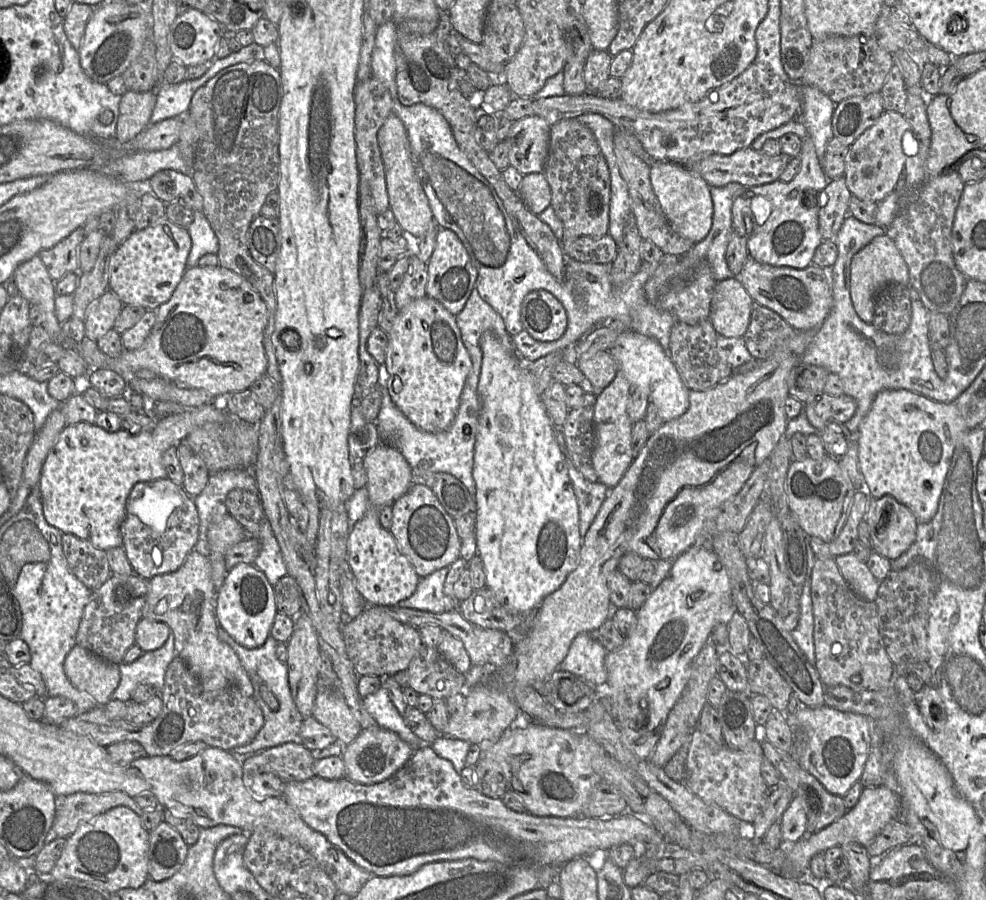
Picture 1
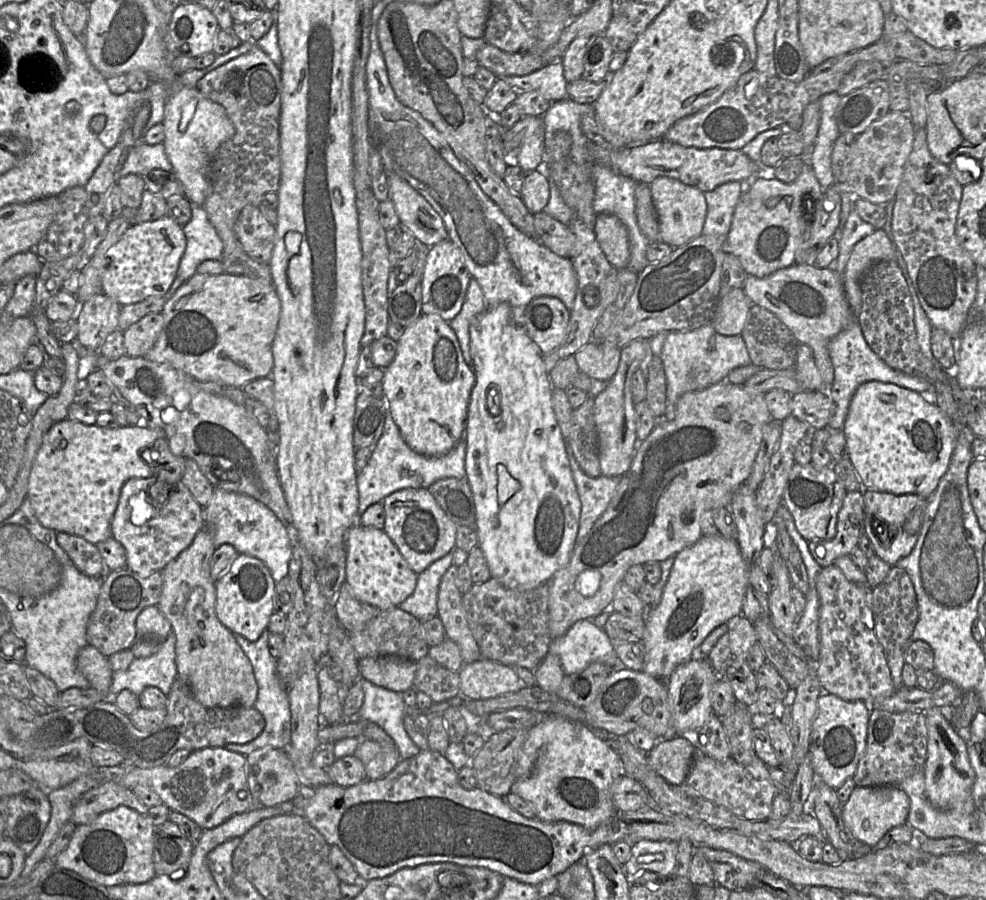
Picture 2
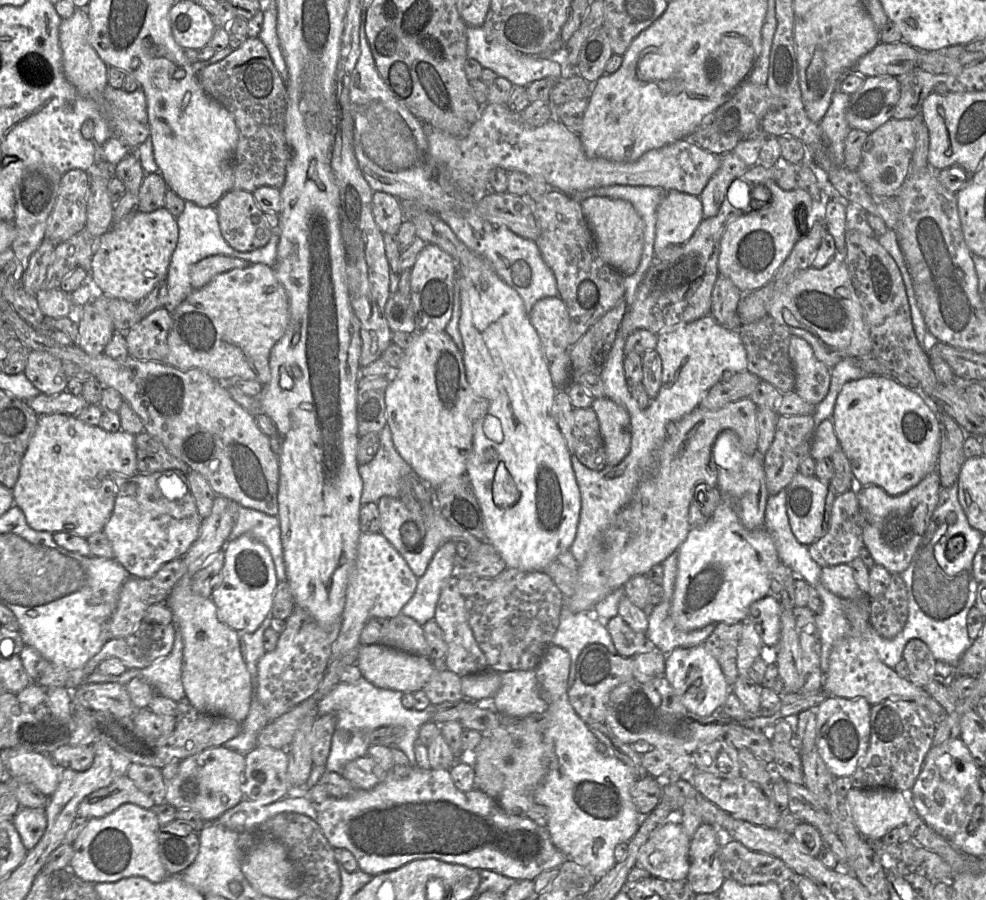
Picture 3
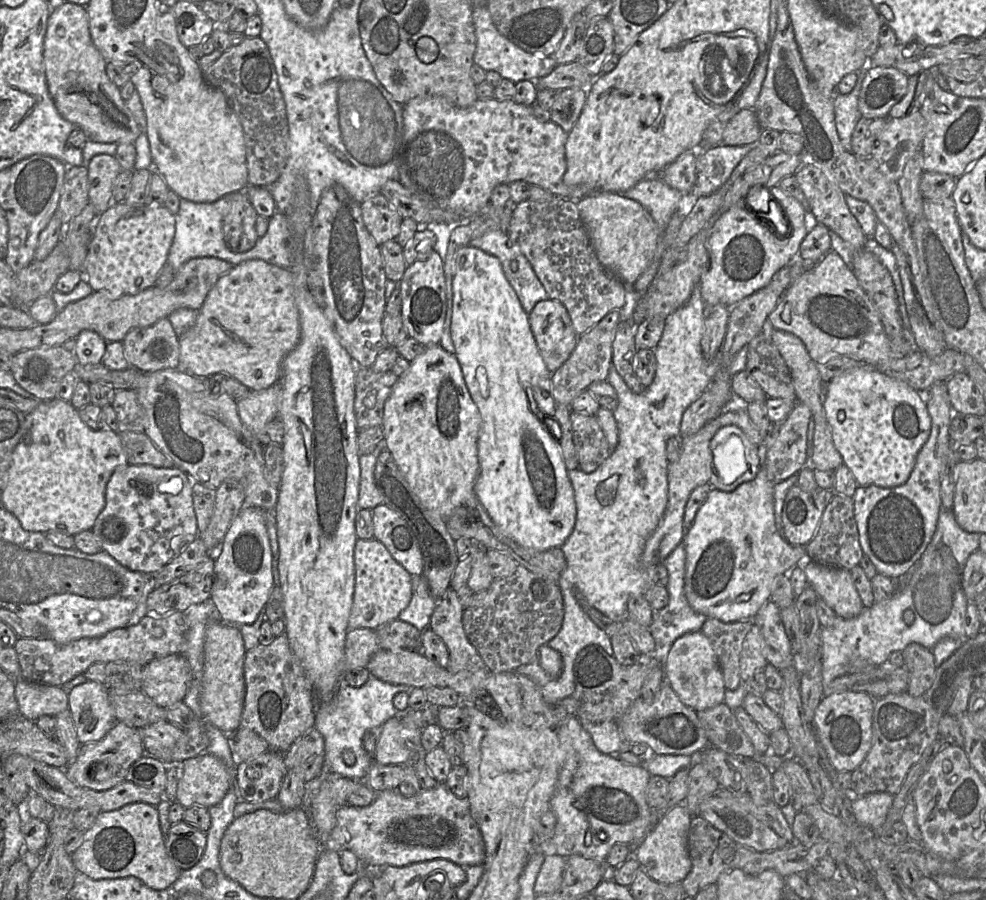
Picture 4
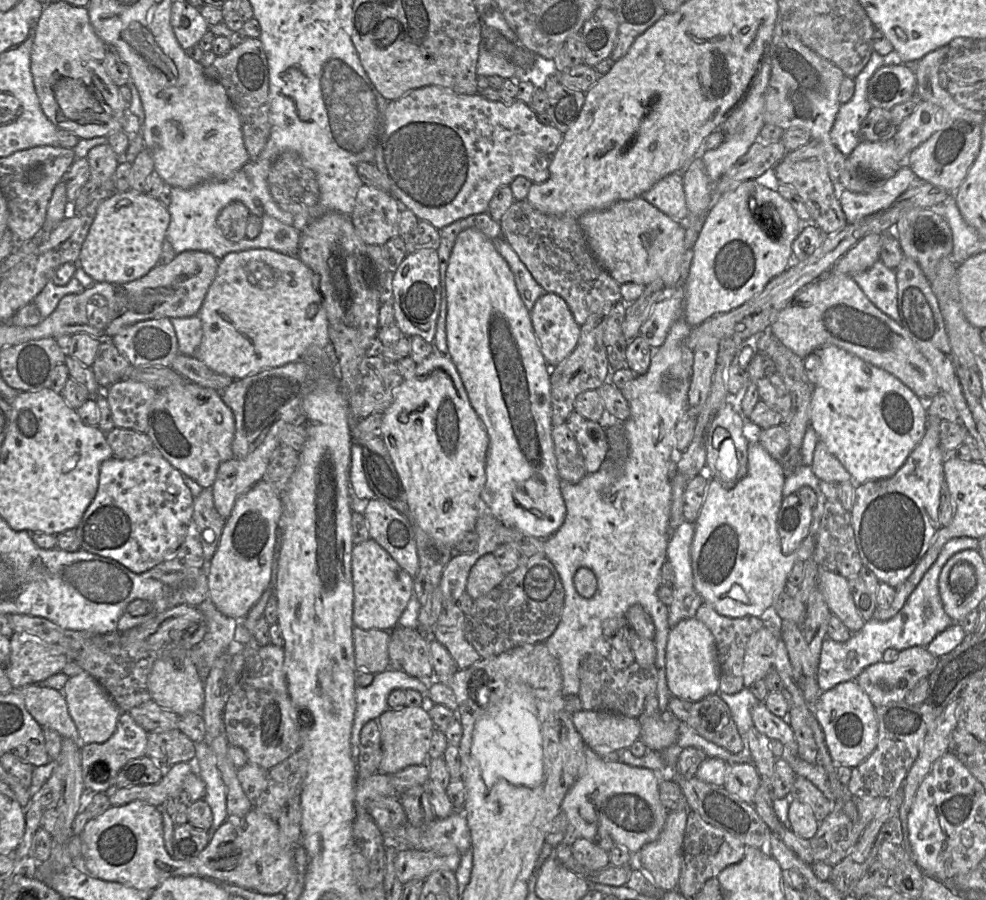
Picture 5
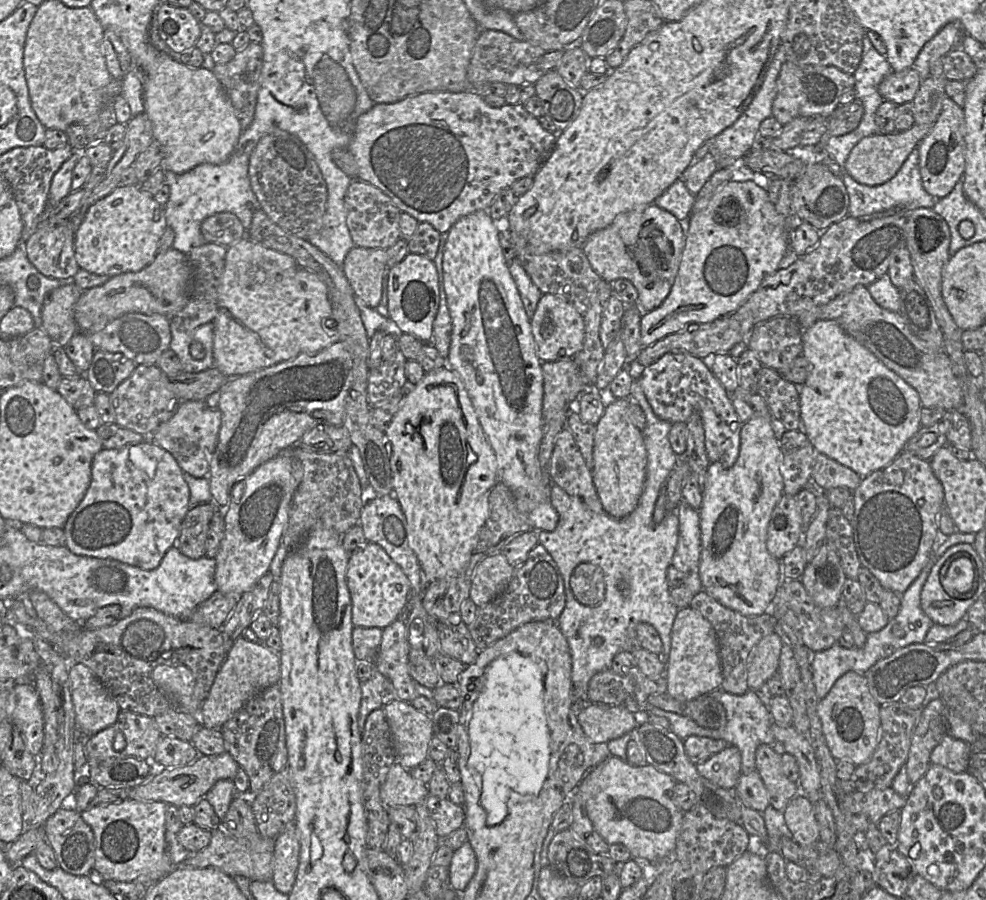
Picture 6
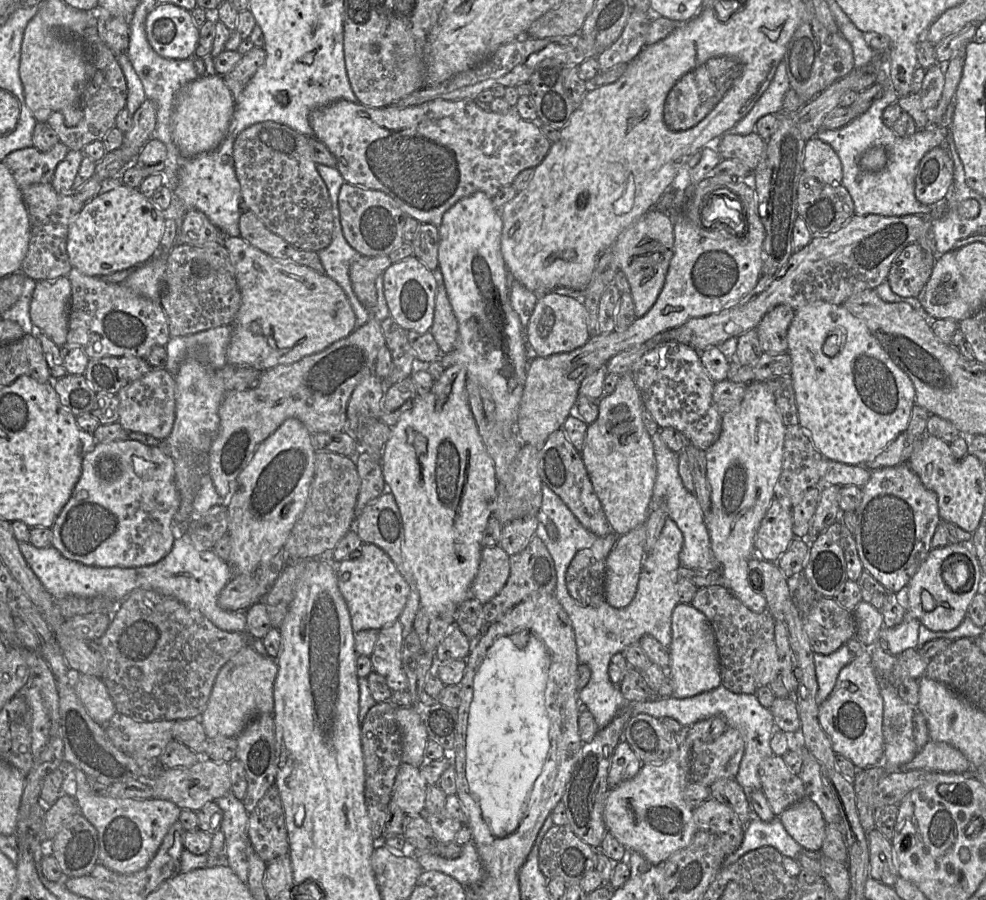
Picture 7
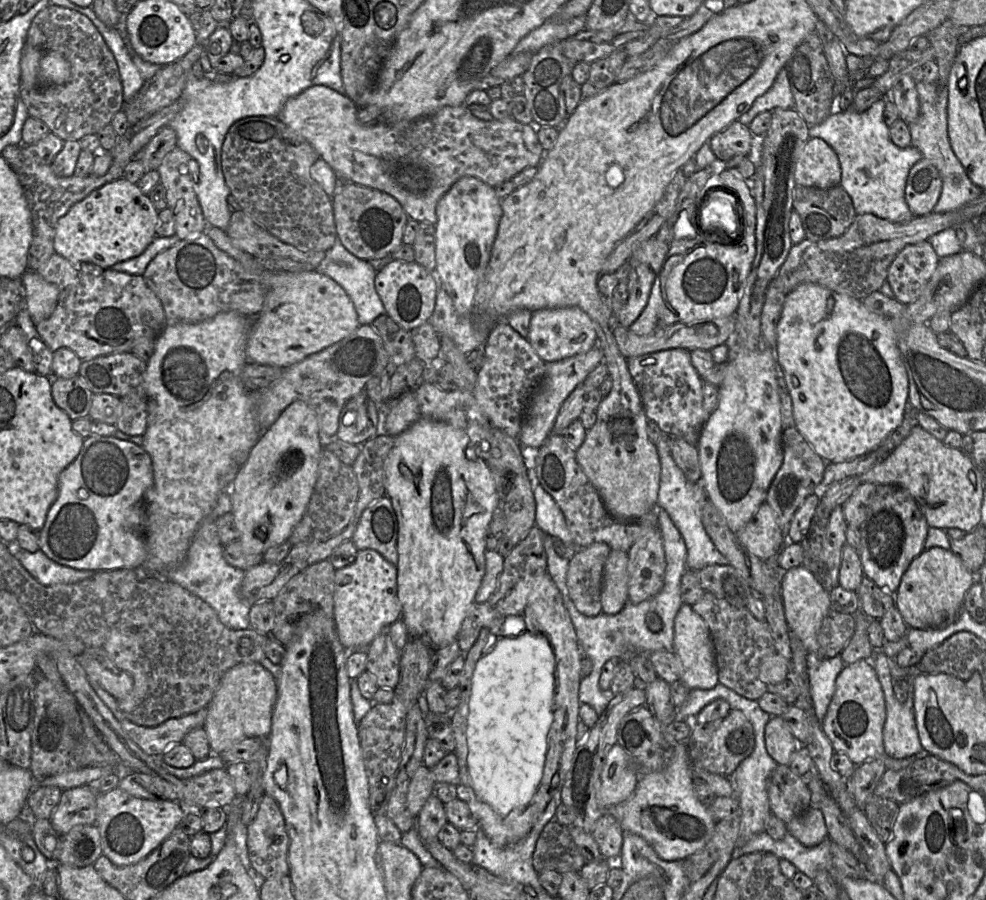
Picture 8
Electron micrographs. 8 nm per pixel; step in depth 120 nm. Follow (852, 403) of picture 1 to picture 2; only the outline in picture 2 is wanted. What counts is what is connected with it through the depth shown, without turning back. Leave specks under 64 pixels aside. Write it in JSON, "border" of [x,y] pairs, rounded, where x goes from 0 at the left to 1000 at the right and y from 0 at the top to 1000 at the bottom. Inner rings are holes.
{"border":[[[836,432],[813,434],[803,439],[802,454],[803,462],[830,478],[840,474],[842,466],[847,460],[848,451],[840,432]]]}

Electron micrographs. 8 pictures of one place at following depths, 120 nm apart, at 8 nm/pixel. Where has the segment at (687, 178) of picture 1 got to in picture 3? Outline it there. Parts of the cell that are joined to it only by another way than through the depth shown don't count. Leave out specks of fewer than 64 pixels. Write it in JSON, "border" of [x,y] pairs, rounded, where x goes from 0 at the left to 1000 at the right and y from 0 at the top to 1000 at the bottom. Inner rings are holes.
{"border":[[[686,211],[675,213],[665,234],[663,289],[674,274],[696,270],[713,244],[709,218]]]}

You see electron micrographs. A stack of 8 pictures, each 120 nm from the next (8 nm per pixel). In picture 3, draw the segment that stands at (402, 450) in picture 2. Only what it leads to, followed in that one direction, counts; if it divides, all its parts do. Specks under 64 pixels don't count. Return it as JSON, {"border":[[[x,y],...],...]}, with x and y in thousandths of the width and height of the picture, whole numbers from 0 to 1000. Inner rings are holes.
{"border":[[[392,472],[384,481],[384,498],[379,509],[363,518],[367,532],[365,561],[381,559],[389,551],[405,551],[405,534],[409,529],[424,530],[402,501]]]}

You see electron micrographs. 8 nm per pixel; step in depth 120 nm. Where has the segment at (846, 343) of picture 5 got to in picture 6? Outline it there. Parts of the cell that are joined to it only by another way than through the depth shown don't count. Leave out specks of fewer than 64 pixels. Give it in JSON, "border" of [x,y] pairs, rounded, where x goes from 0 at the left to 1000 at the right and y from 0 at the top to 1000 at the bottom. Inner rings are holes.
{"border":[[[870,317],[841,337],[826,341],[806,353],[812,370],[831,356],[849,358],[860,372],[925,430],[930,436],[936,453],[958,457],[975,454],[975,427],[957,388],[949,388],[925,371],[914,349],[892,341],[884,331],[879,318]]]}

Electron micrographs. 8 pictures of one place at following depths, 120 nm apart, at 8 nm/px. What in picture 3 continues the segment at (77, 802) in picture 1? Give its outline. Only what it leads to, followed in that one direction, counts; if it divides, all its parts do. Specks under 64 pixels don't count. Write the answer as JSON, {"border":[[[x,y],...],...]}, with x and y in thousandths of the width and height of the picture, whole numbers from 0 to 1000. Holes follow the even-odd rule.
{"border":[[[124,861],[112,872],[87,884],[79,896],[78,907],[87,910],[102,909],[126,892],[134,892],[146,899],[155,899],[158,896],[128,861]]]}

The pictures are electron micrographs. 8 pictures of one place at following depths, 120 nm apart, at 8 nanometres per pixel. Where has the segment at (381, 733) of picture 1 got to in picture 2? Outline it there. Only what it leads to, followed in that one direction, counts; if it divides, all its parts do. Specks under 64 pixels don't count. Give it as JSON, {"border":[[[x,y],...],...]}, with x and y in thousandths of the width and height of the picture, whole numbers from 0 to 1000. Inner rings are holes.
{"border":[[[366,821],[358,839],[367,847],[372,867],[391,862],[407,844],[404,832],[394,832],[372,821]]]}

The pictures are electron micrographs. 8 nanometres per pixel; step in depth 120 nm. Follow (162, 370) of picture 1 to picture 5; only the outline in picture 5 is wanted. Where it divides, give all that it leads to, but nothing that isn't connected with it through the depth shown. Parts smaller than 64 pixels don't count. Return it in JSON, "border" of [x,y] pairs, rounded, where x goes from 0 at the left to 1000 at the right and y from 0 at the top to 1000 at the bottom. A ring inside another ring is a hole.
{"border":[[[254,277],[244,280],[234,280],[228,283],[222,289],[219,307],[210,323],[200,351],[204,356],[206,374],[198,397],[217,413],[231,418],[237,422],[306,399],[317,403],[332,402],[334,399],[337,399],[334,358],[328,341],[327,330],[323,322],[323,308],[302,286],[294,286],[273,277]]]}

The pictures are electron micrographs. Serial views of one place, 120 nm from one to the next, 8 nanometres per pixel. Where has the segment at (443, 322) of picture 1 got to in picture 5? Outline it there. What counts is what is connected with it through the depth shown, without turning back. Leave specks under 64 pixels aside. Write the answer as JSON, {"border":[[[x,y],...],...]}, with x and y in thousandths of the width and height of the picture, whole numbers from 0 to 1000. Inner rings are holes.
{"border":[[[440,389],[437,394],[422,407],[420,416],[417,420],[409,422],[409,424],[401,433],[397,449],[388,459],[386,487],[408,536],[415,566],[423,582],[439,598],[454,607],[461,608],[463,602],[468,600],[471,594],[482,589],[483,579],[491,567],[487,552],[493,536],[492,513],[496,487],[491,477],[490,470],[485,464],[483,458],[477,449],[471,428],[460,403],[456,398],[445,394],[442,389]]]}

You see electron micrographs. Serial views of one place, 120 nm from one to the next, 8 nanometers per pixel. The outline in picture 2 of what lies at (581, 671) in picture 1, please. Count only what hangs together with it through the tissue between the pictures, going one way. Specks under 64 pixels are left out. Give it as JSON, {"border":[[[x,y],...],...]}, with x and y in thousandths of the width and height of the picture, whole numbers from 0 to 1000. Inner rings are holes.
{"border":[[[620,669],[614,674],[612,680],[601,689],[587,689],[582,692],[571,707],[560,711],[557,718],[557,726],[567,730],[574,750],[589,747],[597,738],[602,736],[612,737],[621,743],[629,741],[628,731],[625,728],[623,718],[613,700],[617,686],[622,679],[623,676]]]}

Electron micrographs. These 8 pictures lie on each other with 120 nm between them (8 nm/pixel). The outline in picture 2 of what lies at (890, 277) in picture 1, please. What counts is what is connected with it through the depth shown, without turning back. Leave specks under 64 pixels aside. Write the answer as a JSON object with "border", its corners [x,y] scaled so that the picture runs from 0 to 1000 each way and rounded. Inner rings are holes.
{"border":[[[888,254],[865,274],[856,302],[855,317],[867,350],[871,349],[874,341],[873,311],[877,302],[890,290],[909,290],[910,280],[907,269],[895,254]]]}

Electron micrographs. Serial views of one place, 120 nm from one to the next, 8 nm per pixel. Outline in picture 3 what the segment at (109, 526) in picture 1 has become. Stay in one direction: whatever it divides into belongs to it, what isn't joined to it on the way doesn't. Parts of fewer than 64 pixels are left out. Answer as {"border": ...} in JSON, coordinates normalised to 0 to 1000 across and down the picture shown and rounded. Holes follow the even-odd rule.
{"border":[[[53,459],[39,463],[35,480],[21,511],[18,532],[11,546],[14,561],[23,568],[32,588],[67,591],[88,599],[104,590],[123,539],[139,526],[137,483],[124,478],[111,480],[83,469],[76,461]]]}

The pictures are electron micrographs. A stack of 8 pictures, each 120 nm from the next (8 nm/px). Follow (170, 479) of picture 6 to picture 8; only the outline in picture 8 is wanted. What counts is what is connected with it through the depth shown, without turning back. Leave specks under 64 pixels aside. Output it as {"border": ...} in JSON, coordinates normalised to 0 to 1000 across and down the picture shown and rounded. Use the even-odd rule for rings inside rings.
{"border":[[[91,483],[86,487],[79,507],[59,530],[59,551],[41,589],[41,611],[59,627],[75,632],[141,632],[149,621],[147,550],[155,536],[154,511],[144,496],[116,484]]]}

